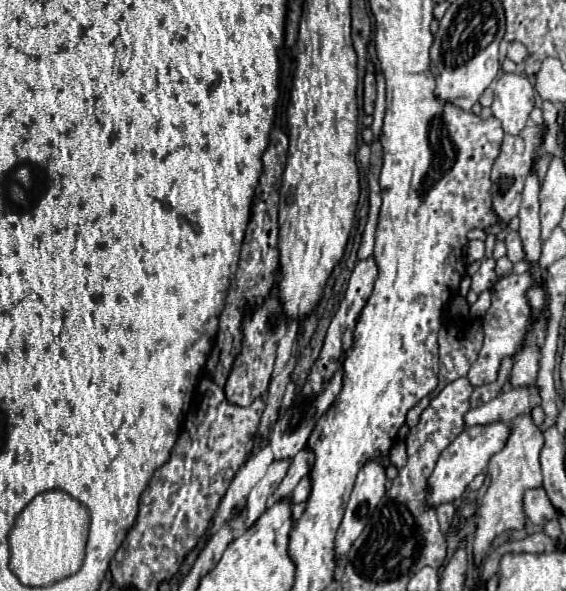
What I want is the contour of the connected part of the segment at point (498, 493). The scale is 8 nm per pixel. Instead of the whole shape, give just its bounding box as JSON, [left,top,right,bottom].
[474,412,544,564]

